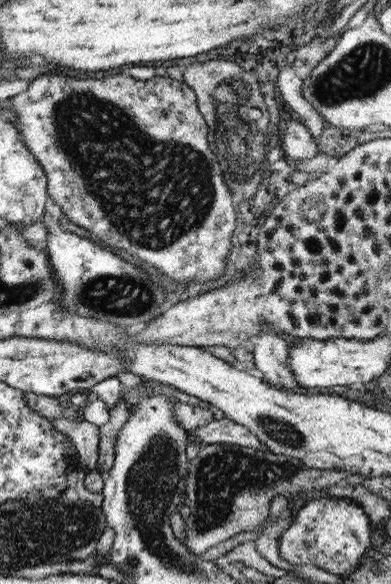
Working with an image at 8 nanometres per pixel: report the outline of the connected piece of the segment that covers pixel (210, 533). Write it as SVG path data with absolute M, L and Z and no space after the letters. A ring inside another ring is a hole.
M232 444L201 445L197 456L188 461L186 476L187 519L184 521L185 548L195 556L210 546L238 532L251 532L265 524L269 516L269 503L277 494L293 494L303 489L317 490L338 484L348 475L342 470L319 470L306 467L298 458L256 451L254 448Z

